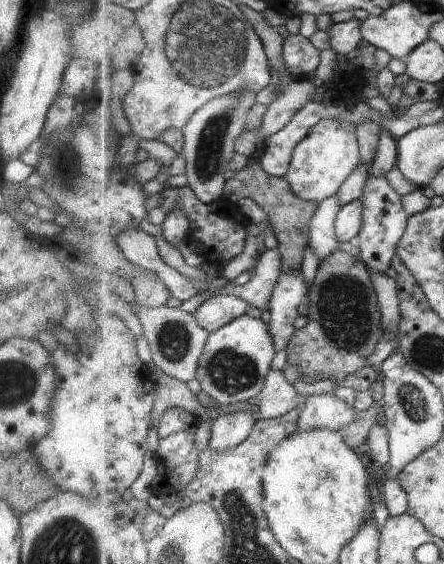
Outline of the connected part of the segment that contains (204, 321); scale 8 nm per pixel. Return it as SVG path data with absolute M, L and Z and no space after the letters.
M216 295L201 303L194 315L203 329L213 333L247 314L248 309L250 305L234 295Z

